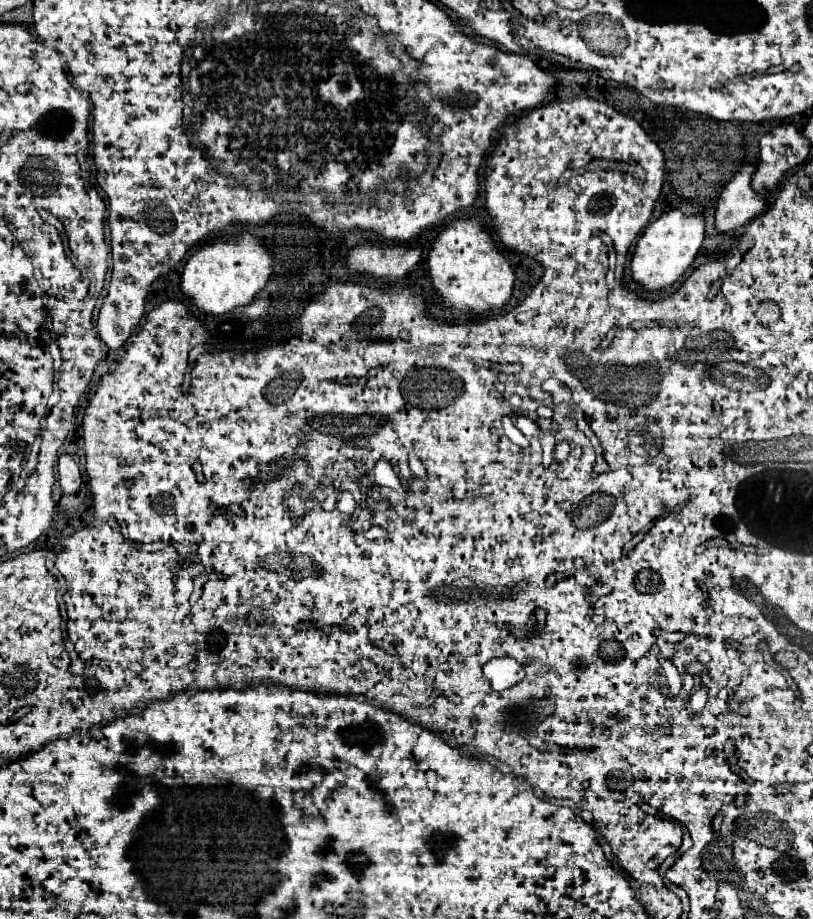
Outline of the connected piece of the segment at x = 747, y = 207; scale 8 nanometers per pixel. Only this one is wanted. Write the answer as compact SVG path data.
M742 167L724 187L718 203L716 203L716 217L714 225L720 233L732 233L754 217L758 217L766 205L764 197L756 195L750 187L750 177L754 167Z

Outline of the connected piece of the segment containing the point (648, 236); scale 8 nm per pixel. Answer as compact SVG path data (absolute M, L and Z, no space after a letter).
M682 205L678 209L664 213L660 219L656 219L646 227L646 231L636 243L636 249L630 261L632 279L644 291L660 291L674 285L696 259L696 253L702 241L704 241L702 209L694 205Z

